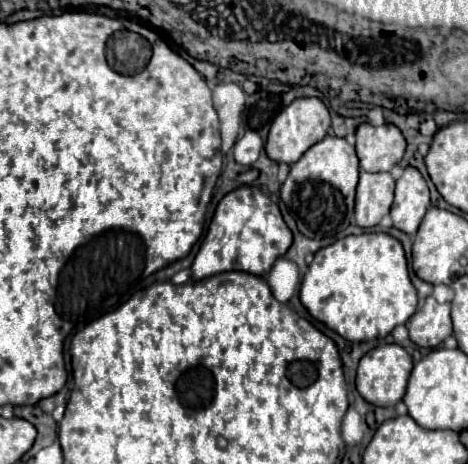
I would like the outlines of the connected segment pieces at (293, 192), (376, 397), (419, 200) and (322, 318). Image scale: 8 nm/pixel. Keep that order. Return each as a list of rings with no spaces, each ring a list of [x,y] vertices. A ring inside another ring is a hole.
[[[325,136],[311,146],[295,164],[281,186],[281,200],[291,208],[301,234],[313,240],[335,236],[353,222],[353,202],[359,178],[359,160],[355,148],[337,136]]]
[[[385,344],[369,350],[357,366],[357,390],[359,394],[375,406],[395,406],[407,390],[407,380],[413,370],[413,360],[399,344]]]
[[[407,166],[403,176],[397,180],[397,188],[395,188],[395,202],[391,206],[393,226],[413,236],[427,208],[429,208],[427,182],[417,168]]]
[[[385,232],[351,234],[315,252],[299,296],[313,318],[351,342],[385,338],[417,310],[417,290],[409,278],[403,246]]]

